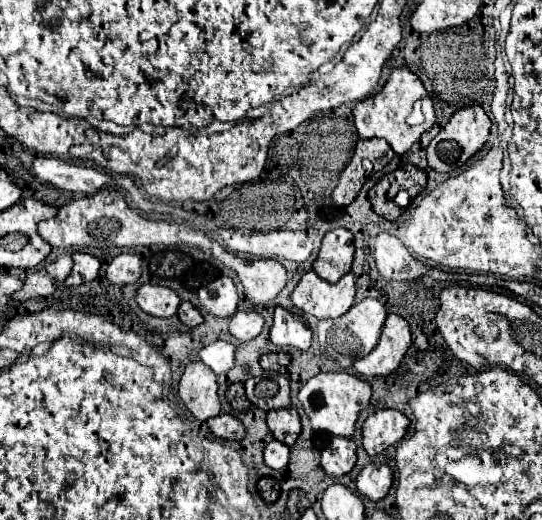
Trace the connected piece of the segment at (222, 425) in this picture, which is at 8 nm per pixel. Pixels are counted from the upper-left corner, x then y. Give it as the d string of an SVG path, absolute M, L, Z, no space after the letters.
M219 414L215 418L209 418L207 424L211 432L223 440L243 440L245 436L245 424L231 414Z

